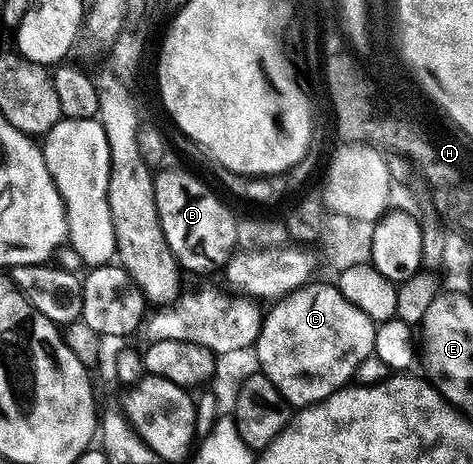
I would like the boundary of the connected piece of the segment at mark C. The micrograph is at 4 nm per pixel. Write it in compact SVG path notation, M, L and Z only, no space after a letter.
M307 282L269 305L258 335L257 367L280 390L287 404L301 410L326 400L354 380L354 371L374 351L375 321L356 310L333 284Z

